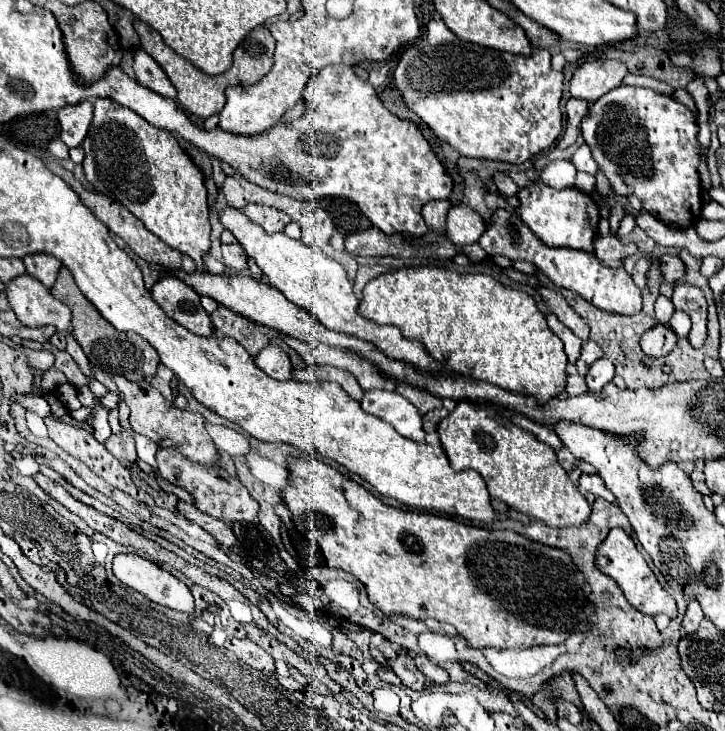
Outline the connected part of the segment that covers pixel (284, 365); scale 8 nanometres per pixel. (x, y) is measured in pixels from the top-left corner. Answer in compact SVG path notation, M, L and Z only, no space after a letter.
M267 345L265 349L261 349L261 353L255 357L255 363L273 379L279 381L287 381L291 379L291 361L289 355L277 347L277 345Z

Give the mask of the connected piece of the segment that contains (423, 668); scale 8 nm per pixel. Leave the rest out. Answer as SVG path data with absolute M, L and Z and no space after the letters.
M417 655L417 657L415 657L415 665L417 665L417 669L419 669L429 681L433 681L433 683L447 683L447 681L449 681L447 671L441 669L439 665L431 663L425 655Z

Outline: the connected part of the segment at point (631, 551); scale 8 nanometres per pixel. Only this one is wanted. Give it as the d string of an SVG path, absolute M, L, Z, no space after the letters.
M611 529L607 539L599 545L597 549L597 561L595 561L597 569L603 571L605 575L613 577L617 581L617 585L621 587L623 595L627 597L627 601L641 613L657 617L659 613L665 613L667 617L675 619L677 617L677 605L675 599L659 585L655 573L651 571L651 567L647 565L647 561L643 559L643 555L637 551L633 539L623 531L623 529Z

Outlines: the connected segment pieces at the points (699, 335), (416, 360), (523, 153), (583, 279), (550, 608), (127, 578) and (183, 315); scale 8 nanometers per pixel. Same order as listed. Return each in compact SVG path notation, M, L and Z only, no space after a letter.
M679 283L675 285L675 293L671 299L675 309L685 311L691 317L693 327L689 333L689 341L693 347L701 347L707 337L707 301L701 289L689 283Z
M227 207L221 213L221 223L225 229L229 229L237 241L243 245L247 255L255 259L255 263L261 267L263 275L267 275L269 283L275 285L289 301L293 301L299 307L305 307L319 323L323 323L331 331L355 335L359 339L375 343L385 355L419 365L423 371L441 371L441 367L423 351L423 345L417 341L409 341L401 335L401 331L395 325L377 325L369 319L363 319L357 313L357 297L353 295L351 283L343 271L343 267L329 259L319 247L307 247L303 241L289 239L285 233L273 233L267 235L259 225L249 221L249 217L233 207Z
M429 21L427 31L403 51L401 61L393 71L393 81L401 91L405 105L429 125L437 139L449 143L463 157L519 165L543 149L553 147L563 131L563 115L559 109L563 73L551 67L551 55L545 49L535 49L531 55L485 49L459 39L443 21Z
M497 209L491 213L491 223L487 223L485 233L477 241L487 255L505 255L513 261L525 259L541 269L555 287L563 287L569 291L575 291L595 307L619 313L619 315L637 315L641 313L641 291L635 287L631 275L625 271L625 267L607 267L603 265L593 253L577 251L577 249L565 249L565 247L549 247L545 245L525 223L519 219L517 213L509 213L505 209Z
M289 459L289 463L289 487L283 491L283 501L293 513L295 527L321 547L327 567L343 569L357 577L365 585L369 601L387 617L403 615L449 623L475 649L529 649L565 643L573 633L589 633L587 605L591 605L591 599L583 591L587 581L565 549L535 543L515 531L489 531L433 513L401 511L381 503L331 465L317 459Z
M135 553L117 555L113 559L113 573L123 585L139 591L157 605L183 613L193 611L193 595L189 587L169 571Z
M161 277L151 289L153 301L179 325L195 335L211 337L211 317L199 303L199 295L177 277Z

